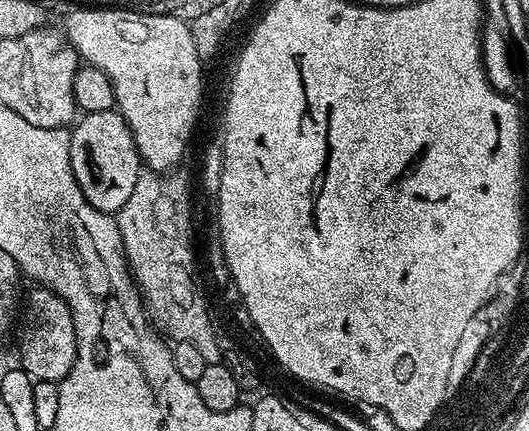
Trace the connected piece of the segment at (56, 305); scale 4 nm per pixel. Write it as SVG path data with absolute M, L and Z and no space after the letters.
M42 286L32 287L32 292L25 296L25 311L21 316L21 328L23 333L19 336L19 360L18 363L26 370L32 380L64 380L75 361L77 354L77 334L73 330L73 314L67 303L55 292Z

